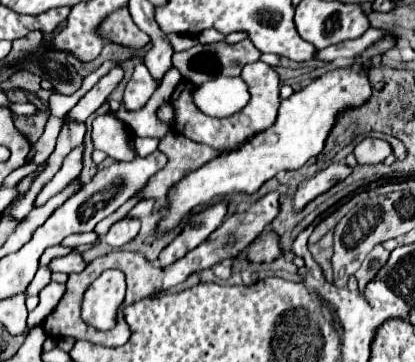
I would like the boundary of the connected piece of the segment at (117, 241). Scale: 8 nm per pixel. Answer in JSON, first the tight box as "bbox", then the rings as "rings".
{"bbox":[104,219,140,249],"rings":[[[120,219],[116,221],[110,231],[104,235],[104,241],[114,247],[114,249],[120,249],[122,245],[130,243],[140,231],[140,219]]]}

